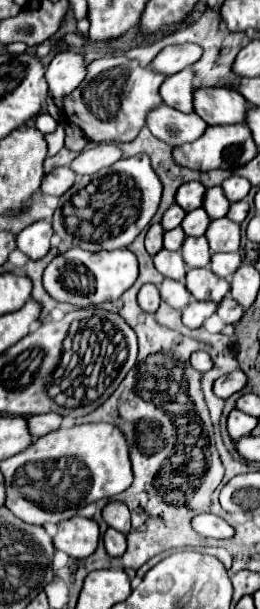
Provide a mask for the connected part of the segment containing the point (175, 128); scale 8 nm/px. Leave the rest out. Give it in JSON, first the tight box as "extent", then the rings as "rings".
{"extent":[147,105,209,147],"rings":[[[159,105],[147,115],[147,127],[167,145],[181,147],[183,143],[199,139],[209,125],[197,113],[181,113],[173,107]]]}

